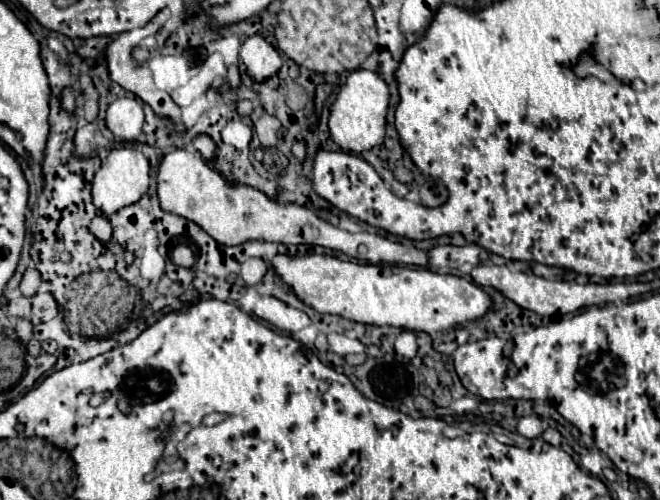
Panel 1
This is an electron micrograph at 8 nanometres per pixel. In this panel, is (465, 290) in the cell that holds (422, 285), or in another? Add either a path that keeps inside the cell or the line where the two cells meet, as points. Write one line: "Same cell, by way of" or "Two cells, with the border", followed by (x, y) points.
Same cell, by way of (444, 287)

